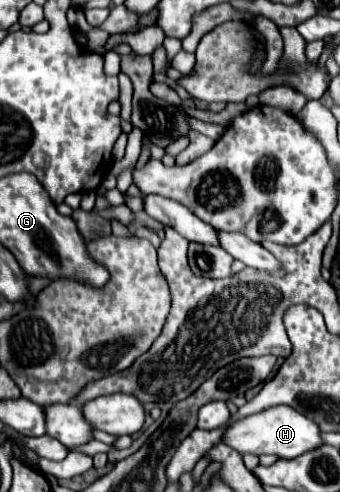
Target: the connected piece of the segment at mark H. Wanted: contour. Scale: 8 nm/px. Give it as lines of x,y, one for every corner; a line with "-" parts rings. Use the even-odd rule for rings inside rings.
278,405
278,407
270,407
270,409
262,411
260,415
250,415
246,419
234,423
226,431
224,443
234,447
238,453
254,453
254,455
272,453
282,459
294,459
294,457
300,457
308,451
322,447
324,439
320,437
318,423
314,423
306,415
298,413
294,407

